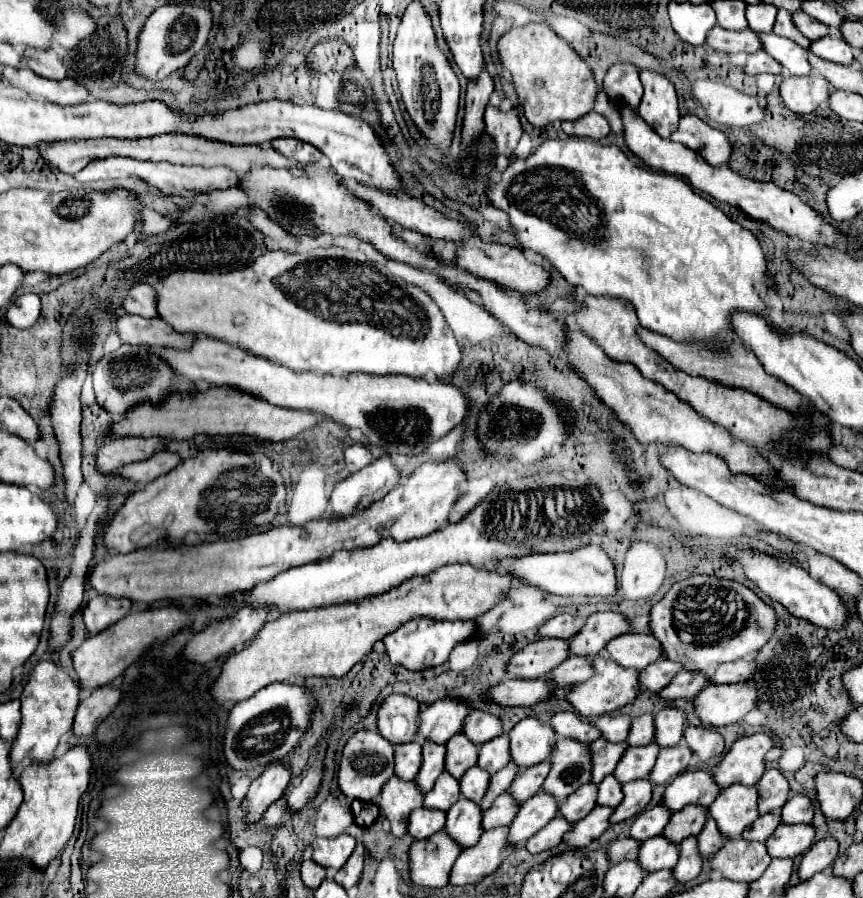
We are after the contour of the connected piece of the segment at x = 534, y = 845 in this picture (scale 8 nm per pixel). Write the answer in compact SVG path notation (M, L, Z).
M554 817L546 827L542 827L532 839L528 839L526 843L526 849L536 855L536 853L542 853L546 849L554 849L560 841L562 841L562 835L566 831L572 829L572 823L568 823L566 819L560 819L560 817Z

